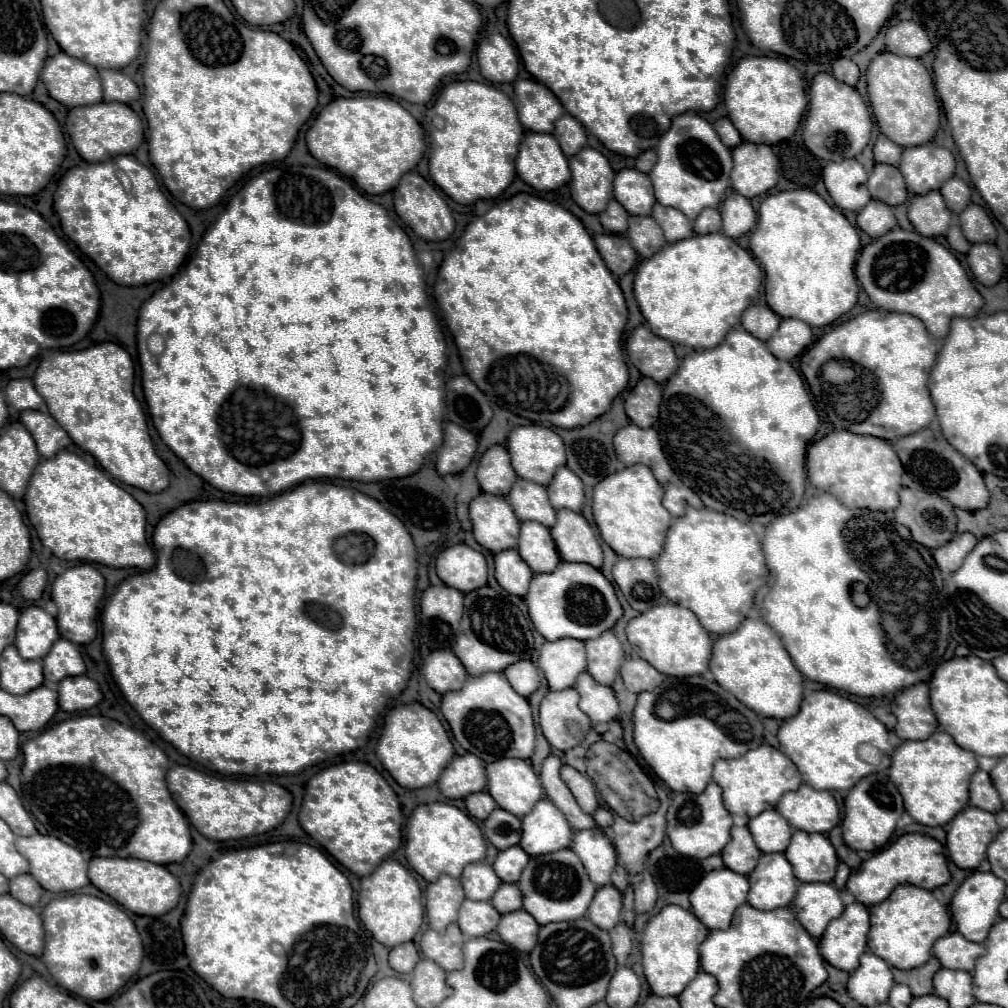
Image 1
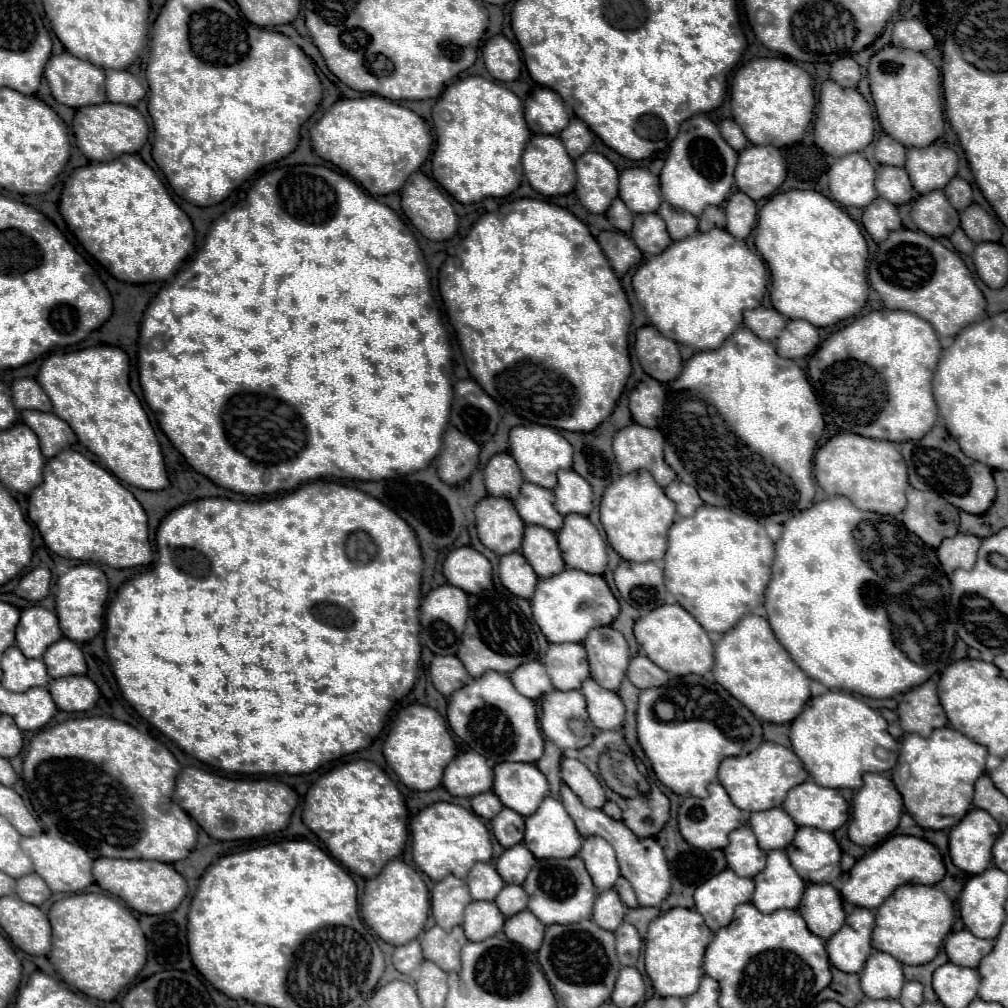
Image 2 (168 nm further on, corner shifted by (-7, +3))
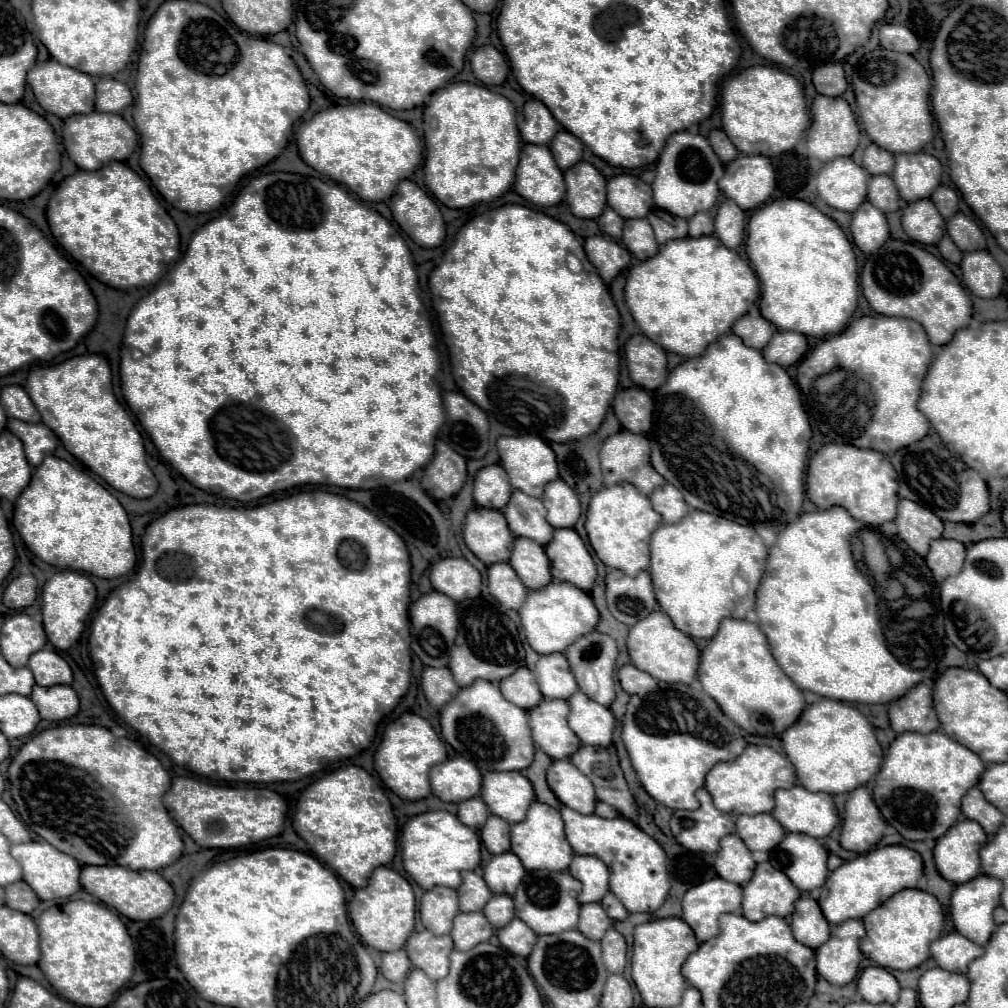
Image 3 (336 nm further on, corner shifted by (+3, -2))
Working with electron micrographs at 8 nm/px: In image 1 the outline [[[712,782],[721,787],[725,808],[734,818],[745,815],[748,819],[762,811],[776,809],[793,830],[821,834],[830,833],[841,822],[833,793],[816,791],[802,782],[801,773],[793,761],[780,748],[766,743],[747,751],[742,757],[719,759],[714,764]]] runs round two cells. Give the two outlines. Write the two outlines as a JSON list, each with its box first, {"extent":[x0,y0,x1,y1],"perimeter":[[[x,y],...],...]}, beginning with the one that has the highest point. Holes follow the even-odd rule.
[{"extent":[712,743,802,819],"perimeter":[[[764,743],[747,751],[742,757],[719,759],[714,764],[712,782],[721,787],[727,811],[734,818],[737,818],[737,815],[745,815],[744,818],[748,819],[762,811],[774,809],[783,794],[796,791],[802,785],[802,777],[793,761],[786,757],[780,748]]]},{"extent":[774,782,841,833],"perimeter":[[[805,782],[796,789],[796,791],[788,791],[781,796],[781,799],[774,807],[789,826],[793,830],[805,831],[808,833],[830,833],[841,822],[840,809],[837,801],[833,797],[833,793],[829,791],[816,791],[809,787]]]}]

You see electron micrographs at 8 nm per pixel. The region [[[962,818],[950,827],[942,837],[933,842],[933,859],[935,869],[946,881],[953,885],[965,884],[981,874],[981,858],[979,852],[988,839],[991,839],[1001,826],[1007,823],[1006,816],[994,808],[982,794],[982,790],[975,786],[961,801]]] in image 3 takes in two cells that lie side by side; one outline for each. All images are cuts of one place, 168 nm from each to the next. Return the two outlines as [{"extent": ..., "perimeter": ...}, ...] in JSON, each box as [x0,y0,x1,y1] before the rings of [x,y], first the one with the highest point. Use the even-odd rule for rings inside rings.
[{"extent":[961,786,1007,839],"perimeter":[[[975,786],[962,798],[961,814],[965,819],[978,822],[991,839],[1001,826],[1007,823],[1006,816],[997,808],[994,808],[982,794],[982,790]]]},{"extent":[933,818,988,885],"perimeter":[[[961,818],[933,842],[935,869],[953,885],[965,884],[981,874],[979,852],[988,838],[978,822]]]}]

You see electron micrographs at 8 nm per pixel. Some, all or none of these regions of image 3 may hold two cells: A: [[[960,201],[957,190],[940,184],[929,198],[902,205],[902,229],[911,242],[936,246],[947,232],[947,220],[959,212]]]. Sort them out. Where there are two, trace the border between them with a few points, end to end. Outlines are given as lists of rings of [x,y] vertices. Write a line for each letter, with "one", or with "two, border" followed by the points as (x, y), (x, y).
A: two, border (929, 197), (934, 207), (946, 220)

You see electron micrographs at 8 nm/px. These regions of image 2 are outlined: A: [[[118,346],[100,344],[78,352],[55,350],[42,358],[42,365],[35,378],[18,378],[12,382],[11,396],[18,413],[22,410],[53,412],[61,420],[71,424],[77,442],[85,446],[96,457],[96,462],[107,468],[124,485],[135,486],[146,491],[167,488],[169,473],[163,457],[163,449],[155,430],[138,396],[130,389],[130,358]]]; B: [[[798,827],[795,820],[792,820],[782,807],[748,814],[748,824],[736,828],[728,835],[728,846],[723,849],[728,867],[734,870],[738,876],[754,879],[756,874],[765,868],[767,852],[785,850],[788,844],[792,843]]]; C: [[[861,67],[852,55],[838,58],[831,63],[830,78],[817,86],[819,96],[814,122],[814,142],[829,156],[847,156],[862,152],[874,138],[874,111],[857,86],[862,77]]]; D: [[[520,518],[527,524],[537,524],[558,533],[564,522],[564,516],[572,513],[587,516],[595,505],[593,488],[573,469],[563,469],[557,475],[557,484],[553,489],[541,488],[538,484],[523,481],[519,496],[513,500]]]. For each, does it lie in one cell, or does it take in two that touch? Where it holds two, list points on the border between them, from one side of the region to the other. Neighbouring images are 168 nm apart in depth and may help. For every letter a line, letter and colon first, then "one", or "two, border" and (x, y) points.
A: two, border (35, 378), (49, 398), (53, 411)
B: two, border (748, 823), (757, 839), (757, 844), (766, 852)
C: two, border (829, 79), (833, 79), (841, 86), (856, 88)
D: two, border (553, 489), (555, 509), (563, 517)

